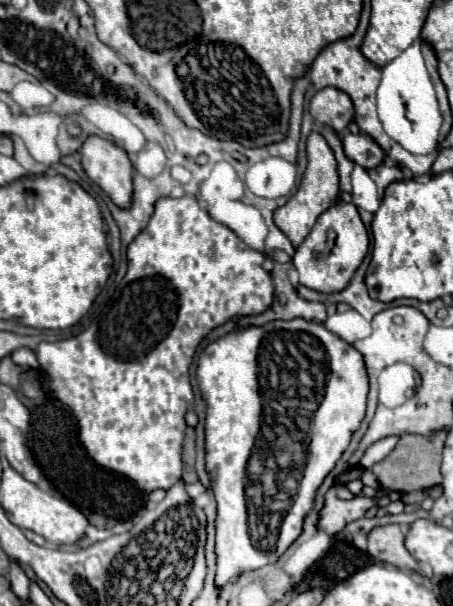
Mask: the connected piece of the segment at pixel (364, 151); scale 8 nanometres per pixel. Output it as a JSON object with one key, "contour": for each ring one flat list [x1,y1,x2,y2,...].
{"contour":[[348,134,342,138,342,142,346,156,366,170,380,166,384,160,384,150,368,134]]}

